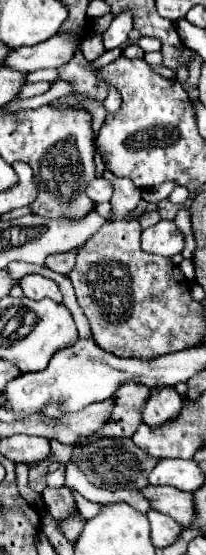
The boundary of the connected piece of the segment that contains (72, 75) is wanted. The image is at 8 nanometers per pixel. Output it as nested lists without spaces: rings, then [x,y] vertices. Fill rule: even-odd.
[[[81,50],[75,52],[71,62],[67,62],[65,66],[59,68],[59,78],[71,82],[75,86],[77,94],[87,94],[87,96],[93,96],[97,100],[105,100],[107,98],[107,86],[105,86],[105,82],[101,82],[89,70],[89,62],[83,58]]]

